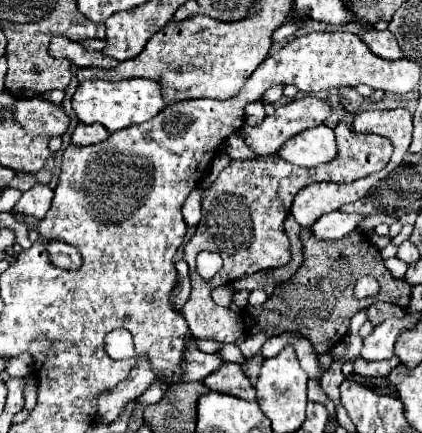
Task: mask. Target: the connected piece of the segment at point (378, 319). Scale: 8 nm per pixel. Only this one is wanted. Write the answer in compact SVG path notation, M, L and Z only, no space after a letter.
M380 301L380 303L374 303L374 305L370 305L366 309L366 317L368 317L368 321L372 325L380 325L382 321L386 321L390 317L396 317L398 311L402 311L402 309L396 307L396 305L392 305L392 303L382 303Z

